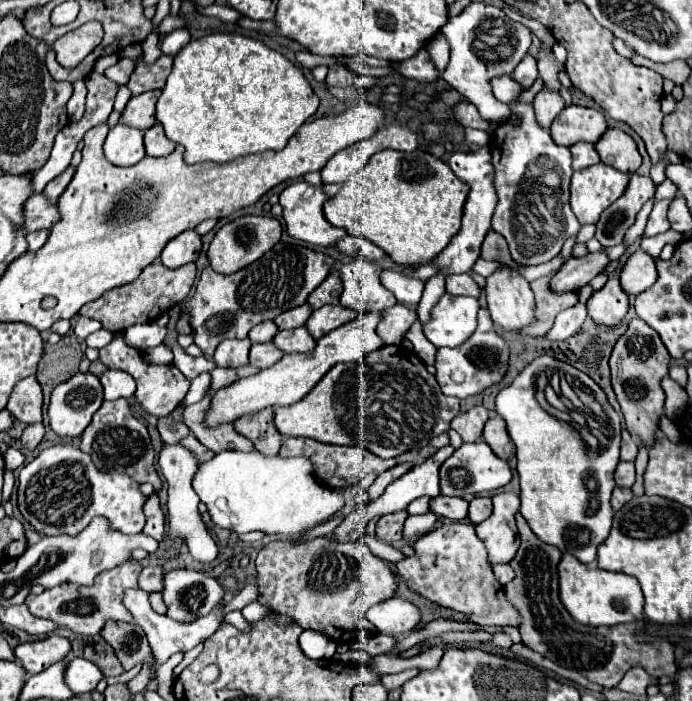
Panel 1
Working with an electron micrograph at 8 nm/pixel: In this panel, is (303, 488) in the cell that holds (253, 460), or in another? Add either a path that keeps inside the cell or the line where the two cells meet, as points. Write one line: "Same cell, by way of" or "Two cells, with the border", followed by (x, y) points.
Same cell, by way of (278, 479)

